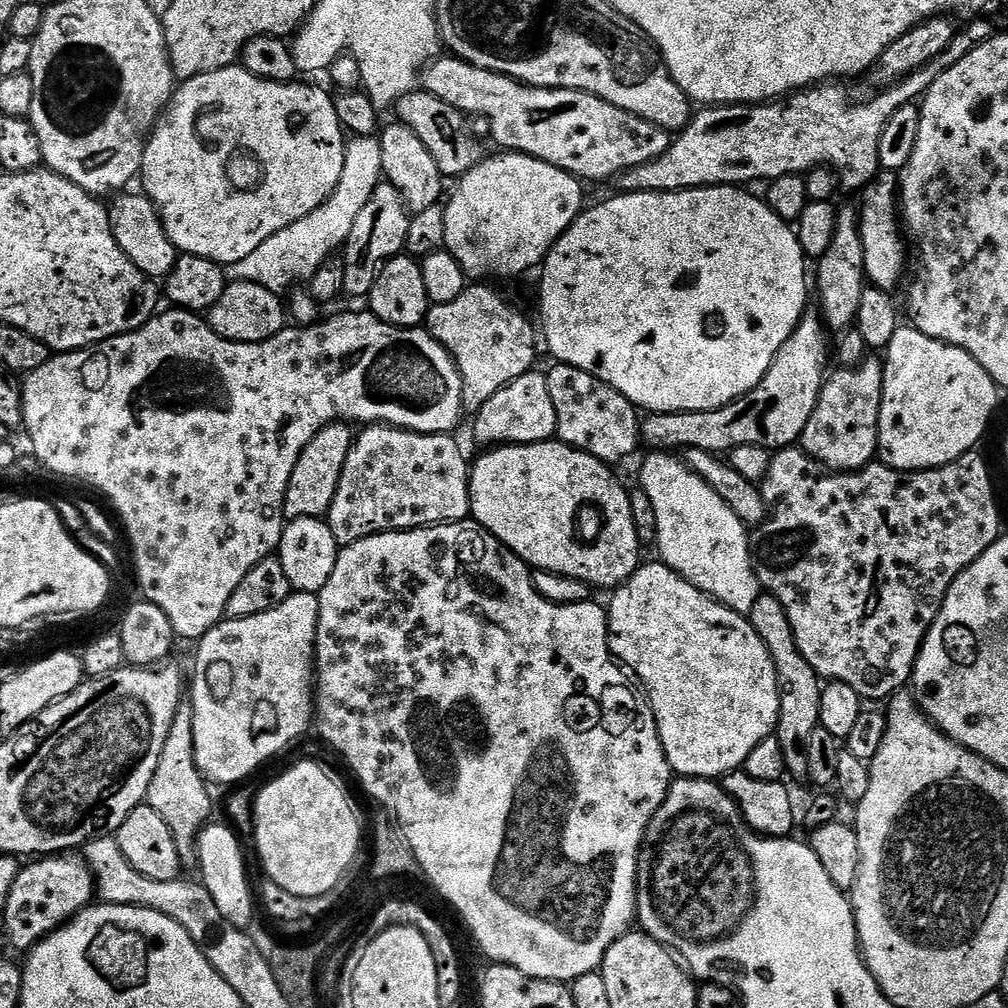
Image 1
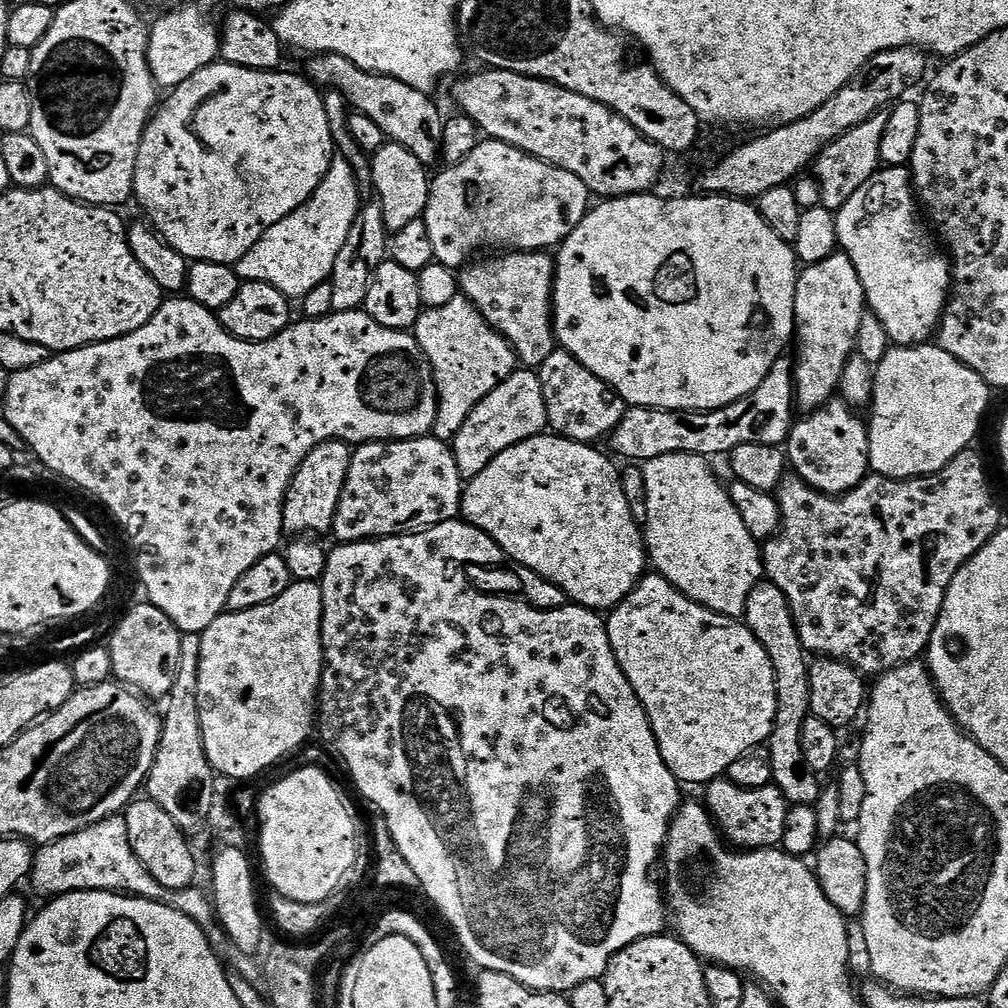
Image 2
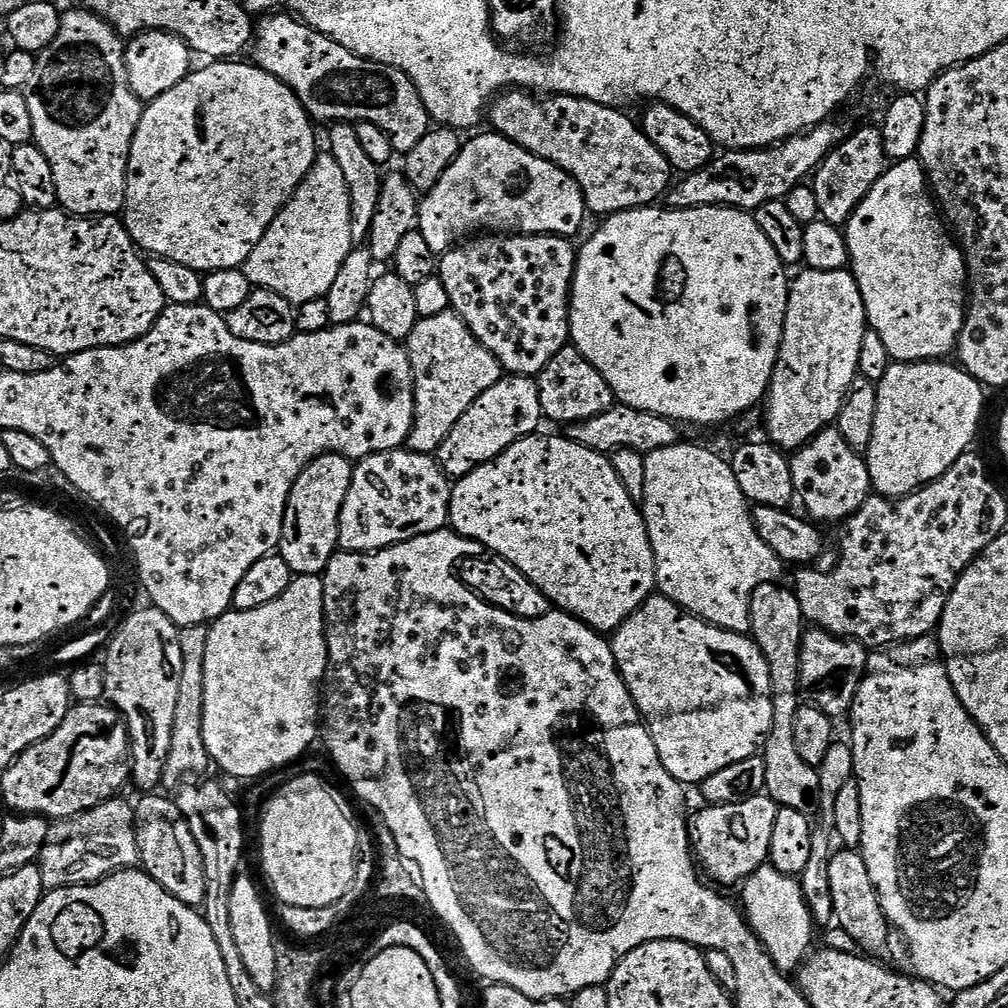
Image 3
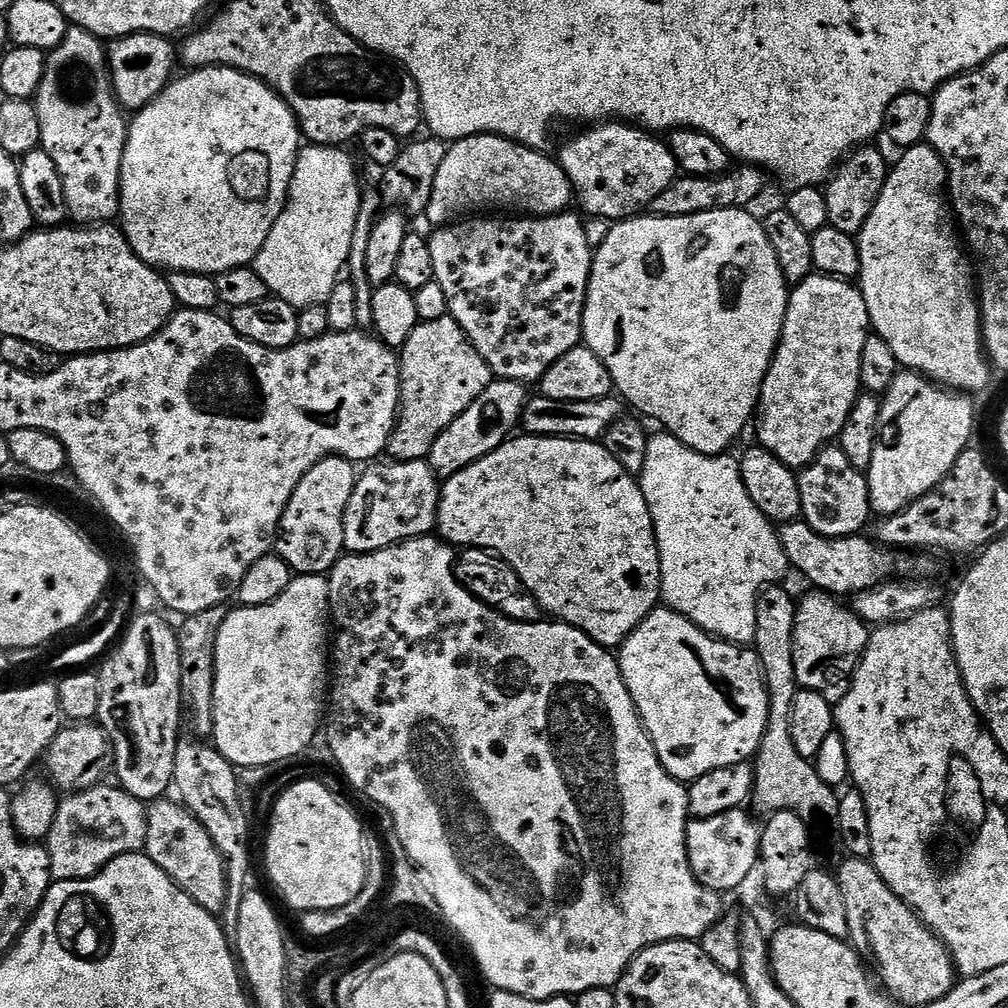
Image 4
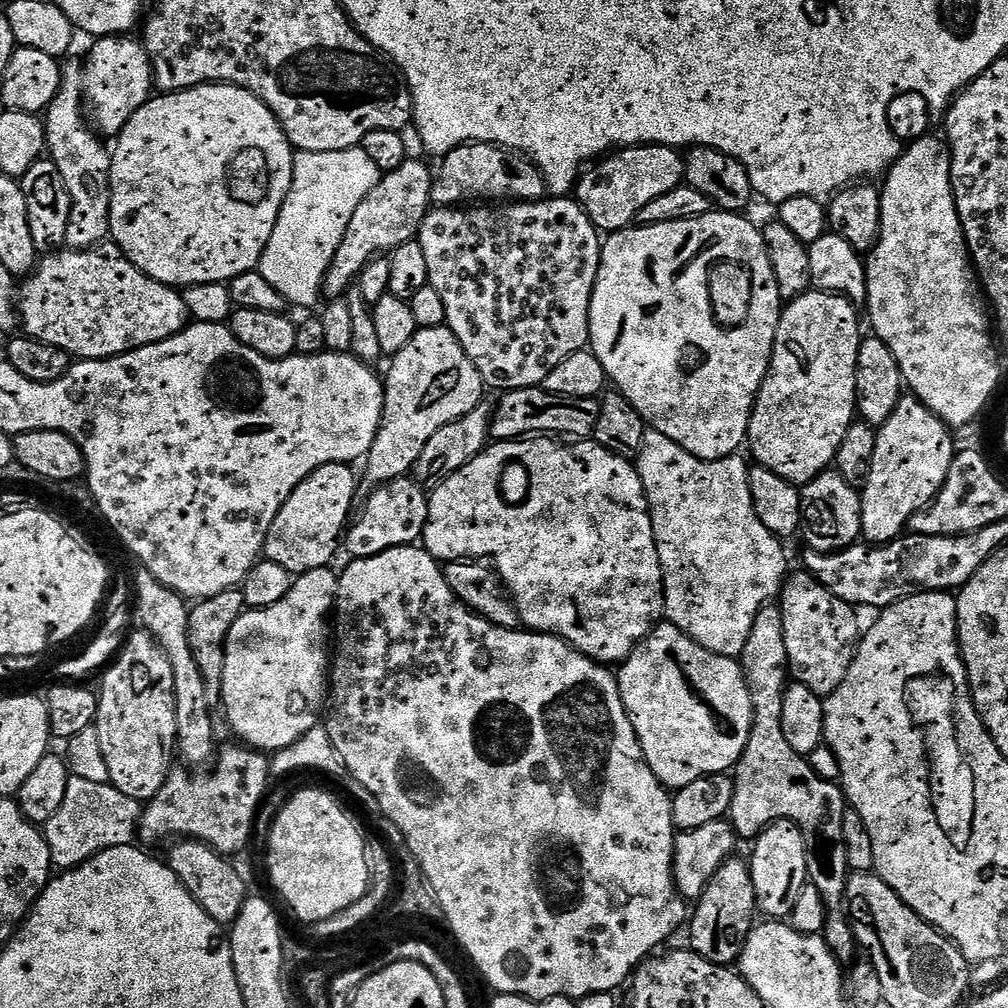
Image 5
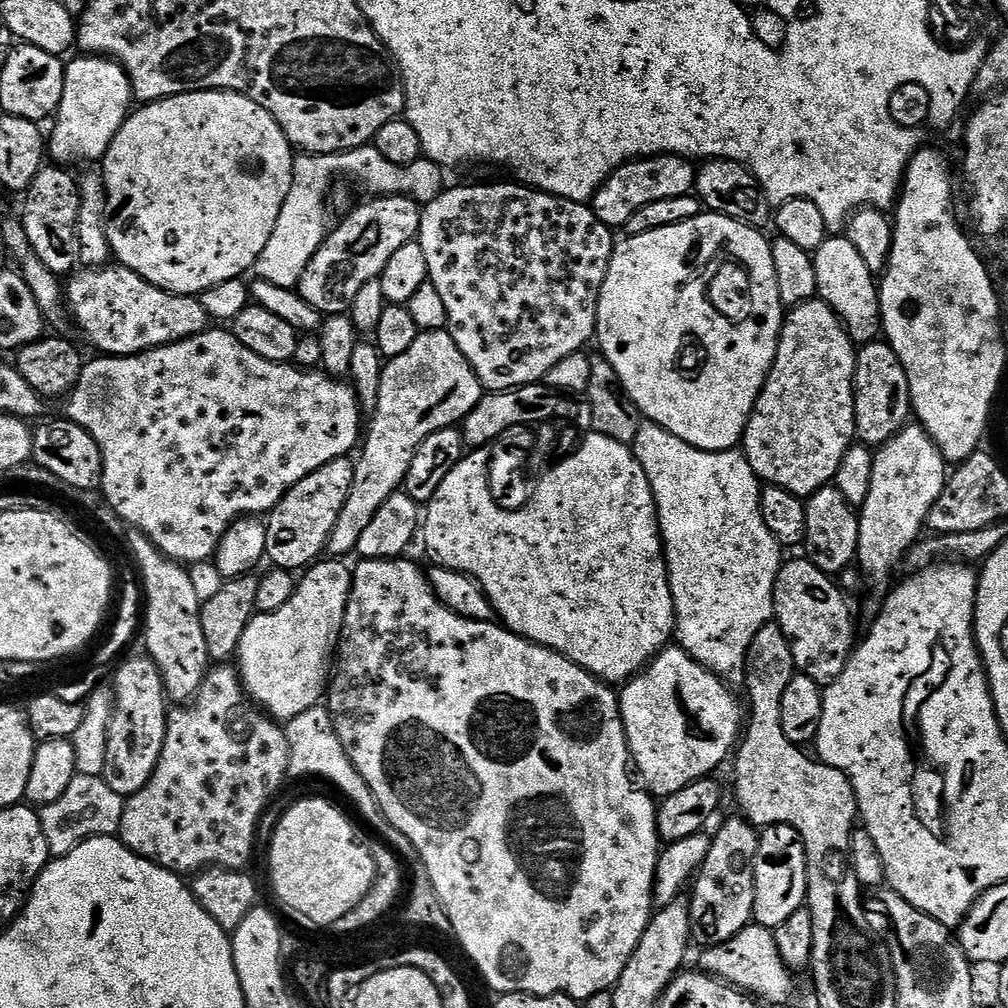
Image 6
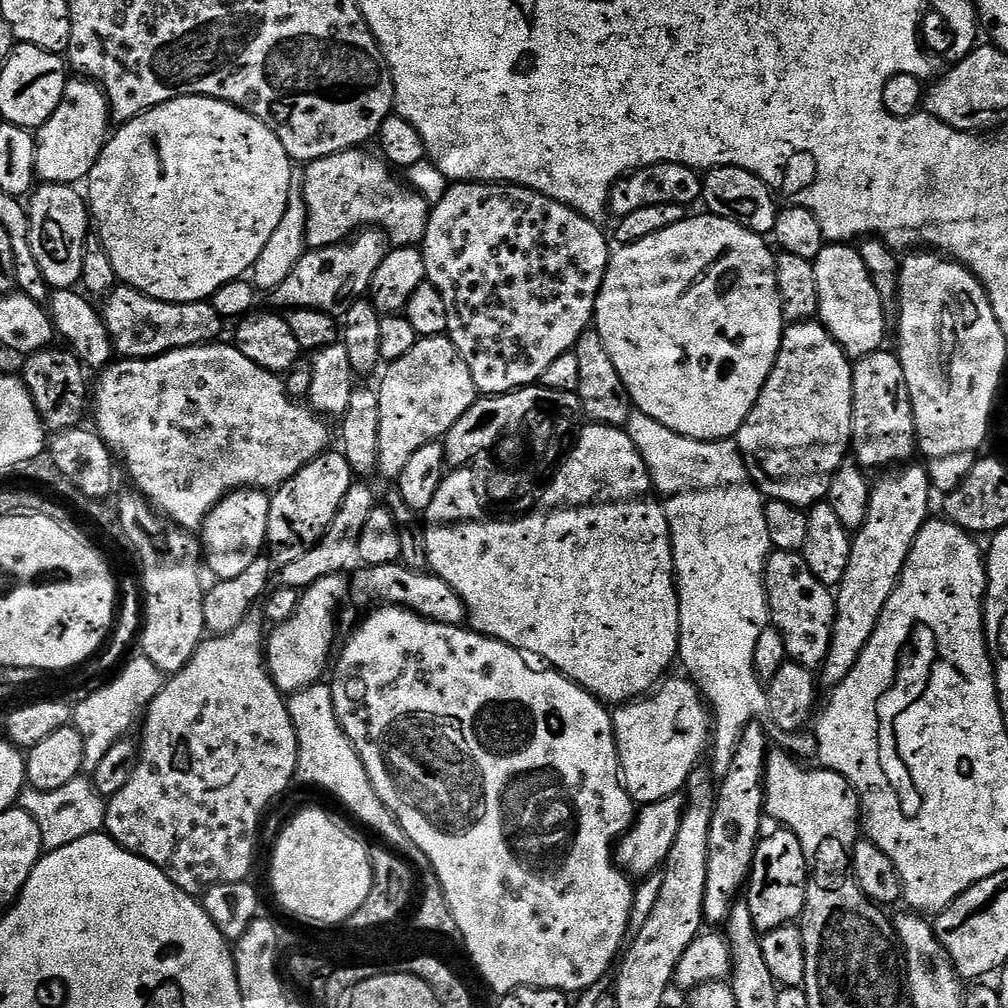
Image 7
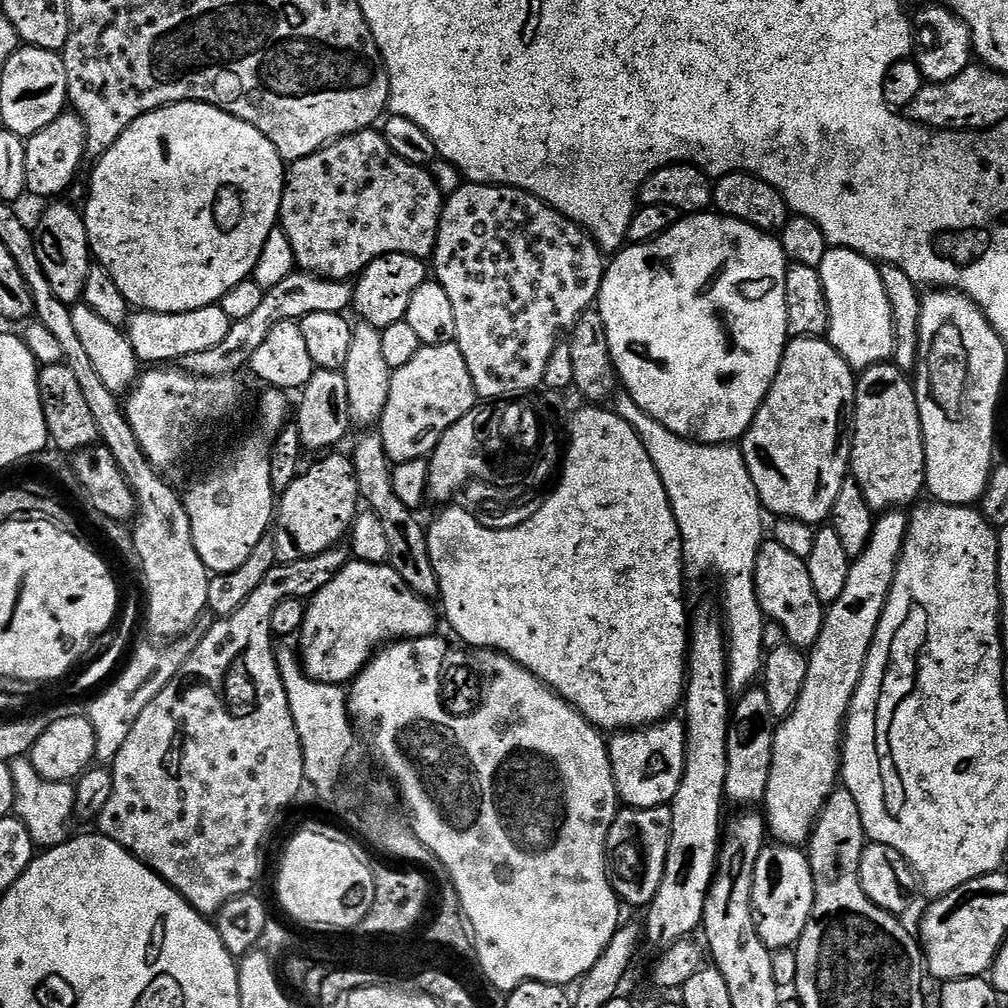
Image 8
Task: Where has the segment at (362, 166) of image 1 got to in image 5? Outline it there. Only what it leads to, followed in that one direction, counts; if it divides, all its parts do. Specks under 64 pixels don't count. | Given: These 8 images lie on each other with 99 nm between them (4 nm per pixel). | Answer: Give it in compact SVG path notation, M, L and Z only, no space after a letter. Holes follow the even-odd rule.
M297 151L293 155L292 185L278 214L278 222L274 222L274 234L270 234L270 242L258 265L262 278L266 278L266 282L270 282L270 286L274 286L274 290L278 290L278 294L282 294L282 298L289 305L312 308L316 303L321 303L326 270L336 257L338 246L342 246L346 226L350 226L350 218L354 218L354 210L358 210L364 197L365 189L360 188L359 174L344 172L344 159L346 156L342 152Z

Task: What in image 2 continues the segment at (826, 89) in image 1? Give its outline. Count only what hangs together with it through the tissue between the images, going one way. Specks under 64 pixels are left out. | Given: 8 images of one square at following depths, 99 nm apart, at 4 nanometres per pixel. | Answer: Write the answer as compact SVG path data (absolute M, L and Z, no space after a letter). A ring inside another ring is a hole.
M882 111L874 114L862 126L850 130L842 138L835 140L817 158L814 165L814 175L820 182L820 202L823 207L831 210L832 213L840 211L850 198L861 186L866 186L870 178L879 172L882 165L880 162L880 151L882 150L882 130L886 130L888 112Z

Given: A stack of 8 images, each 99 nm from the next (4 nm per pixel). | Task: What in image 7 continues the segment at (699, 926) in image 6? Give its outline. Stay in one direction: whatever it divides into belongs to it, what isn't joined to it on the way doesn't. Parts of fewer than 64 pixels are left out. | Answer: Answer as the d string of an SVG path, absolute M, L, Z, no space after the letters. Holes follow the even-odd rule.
M753 722L745 726L742 736L736 747L736 753L732 759L730 770L724 780L719 781L716 793L716 805L710 822L710 834L708 835L708 861L706 862L706 878L704 886L703 919L708 920L709 925L720 926L725 923L728 912L737 901L736 894L741 893L745 885L748 873L752 867L752 856L756 852L756 846L761 839L760 816L764 812L764 765L766 753L769 751L768 736L760 722Z

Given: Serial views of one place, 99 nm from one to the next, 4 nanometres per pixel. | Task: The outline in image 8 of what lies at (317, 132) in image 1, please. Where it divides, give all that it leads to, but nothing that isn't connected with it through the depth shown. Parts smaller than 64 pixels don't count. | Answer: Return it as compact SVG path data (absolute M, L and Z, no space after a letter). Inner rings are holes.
M187 100L181 104L168 104L153 112L147 112L138 118L124 133L95 161L96 169L92 172L92 181L88 184L88 201L82 204L82 215L88 246L95 263L106 270L108 277L122 290L126 302L133 309L141 312L161 312L162 314L178 314L205 308L211 304L219 304L231 288L238 282L249 279L256 271L256 263L266 246L266 238L277 231L284 193L284 177L286 161L280 157L278 150L250 122L242 122L229 112L215 108L213 104L199 104Z

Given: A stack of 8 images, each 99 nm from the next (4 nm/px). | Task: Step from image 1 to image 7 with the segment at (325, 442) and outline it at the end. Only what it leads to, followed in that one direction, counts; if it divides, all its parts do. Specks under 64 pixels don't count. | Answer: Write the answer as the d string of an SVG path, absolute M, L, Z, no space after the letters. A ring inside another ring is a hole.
M328 450L324 455L317 456L271 493L268 502L266 552L273 565L283 566L294 558L302 558L302 554L320 543L330 522L334 522L340 504L352 489L354 475L347 458L343 451L332 451Z

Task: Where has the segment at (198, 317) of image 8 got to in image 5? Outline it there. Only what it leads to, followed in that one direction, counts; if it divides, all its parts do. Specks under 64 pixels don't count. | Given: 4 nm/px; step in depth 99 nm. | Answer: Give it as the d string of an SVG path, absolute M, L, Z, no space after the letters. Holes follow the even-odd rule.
M114 242L83 250L56 250L45 256L48 257L37 263L18 288L20 324L34 340L58 346L80 360L108 360L111 356L121 356L123 352L162 342L190 323L183 295L173 285L142 274Z

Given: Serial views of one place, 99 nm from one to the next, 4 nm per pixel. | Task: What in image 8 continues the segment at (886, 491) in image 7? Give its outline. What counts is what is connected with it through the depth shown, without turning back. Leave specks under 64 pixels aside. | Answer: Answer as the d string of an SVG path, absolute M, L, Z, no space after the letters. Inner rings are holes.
M893 510L883 513L873 523L866 548L862 550L860 556L851 561L846 578L846 590L838 594L835 602L827 605L824 625L818 634L816 645L807 653L806 680L802 682L802 692L798 694L794 710L775 725L772 734L772 765L768 789L762 801L763 807L768 807L766 828L775 843L807 845L821 809L832 793L837 791L838 781L841 779L842 735L848 717L848 707L852 704L856 687L864 673L864 663L892 589L896 567L900 561L900 551L908 533L908 522L909 517L903 511Z

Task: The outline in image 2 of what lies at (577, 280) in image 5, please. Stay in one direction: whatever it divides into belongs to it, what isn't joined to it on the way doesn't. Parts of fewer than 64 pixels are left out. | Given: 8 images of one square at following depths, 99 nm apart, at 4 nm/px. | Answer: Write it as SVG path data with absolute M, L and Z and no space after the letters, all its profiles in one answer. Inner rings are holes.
M508 250L493 256L496 256L493 260L477 259L459 273L459 291L477 308L482 318L486 318L491 328L506 337L516 352L517 361L525 369L539 370L542 362L546 362L558 347L552 323L552 284L556 281L556 261L547 251Z

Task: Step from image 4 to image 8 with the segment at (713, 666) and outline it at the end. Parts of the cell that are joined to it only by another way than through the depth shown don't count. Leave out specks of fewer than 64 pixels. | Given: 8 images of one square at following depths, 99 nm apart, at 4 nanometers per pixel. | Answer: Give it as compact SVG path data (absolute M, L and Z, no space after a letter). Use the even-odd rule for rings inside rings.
M665 718L660 721L659 724L649 724L647 726L641 726L635 730L620 730L615 733L616 736L613 740L607 741L608 746L608 762L612 767L612 778L614 780L614 786L616 787L617 797L629 808L658 808L661 806L671 805L674 794L678 790L680 785L680 779L684 773L684 726L679 719Z

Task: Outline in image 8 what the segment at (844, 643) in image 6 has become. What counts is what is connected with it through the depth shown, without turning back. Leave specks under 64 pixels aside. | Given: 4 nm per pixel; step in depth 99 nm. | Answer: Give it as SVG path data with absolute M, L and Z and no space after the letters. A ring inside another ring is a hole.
M765 539L756 554L754 583L760 608L775 627L782 629L784 640L794 648L811 650L824 625L826 608L821 604L818 594L814 594L806 561L794 558L794 554L778 546L776 540Z

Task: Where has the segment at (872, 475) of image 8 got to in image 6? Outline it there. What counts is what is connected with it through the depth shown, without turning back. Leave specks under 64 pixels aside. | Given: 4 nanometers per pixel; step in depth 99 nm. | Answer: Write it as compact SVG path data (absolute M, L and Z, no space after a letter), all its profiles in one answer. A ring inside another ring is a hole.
M883 339L863 345L856 354L856 440L869 446L886 443L909 423L912 412L910 386L898 354Z

